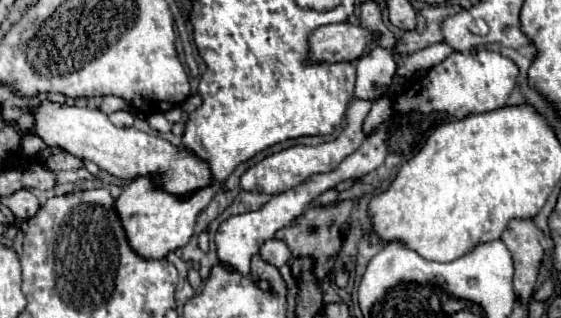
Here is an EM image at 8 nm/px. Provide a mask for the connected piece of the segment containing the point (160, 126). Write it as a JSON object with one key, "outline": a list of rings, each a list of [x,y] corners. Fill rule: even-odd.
{"outline":[[[156,113],[156,115],[150,115],[148,117],[148,123],[150,127],[156,131],[156,133],[168,133],[172,129],[172,125],[166,121],[166,117],[162,113]]]}

